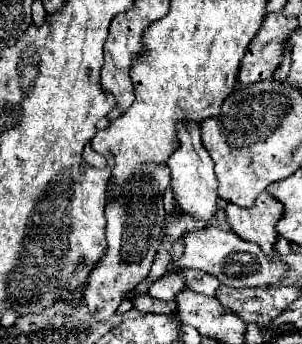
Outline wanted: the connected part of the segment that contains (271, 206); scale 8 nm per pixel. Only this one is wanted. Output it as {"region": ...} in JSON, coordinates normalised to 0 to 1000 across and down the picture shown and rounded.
{"region":[[[864,558],[858,581],[831,605],[798,605],[785,593],[745,593],[745,628],[765,669],[831,703],[851,703],[871,733],[904,738],[904,709],[917,698],[917,645],[937,622],[937,593],[891,558]]]}

